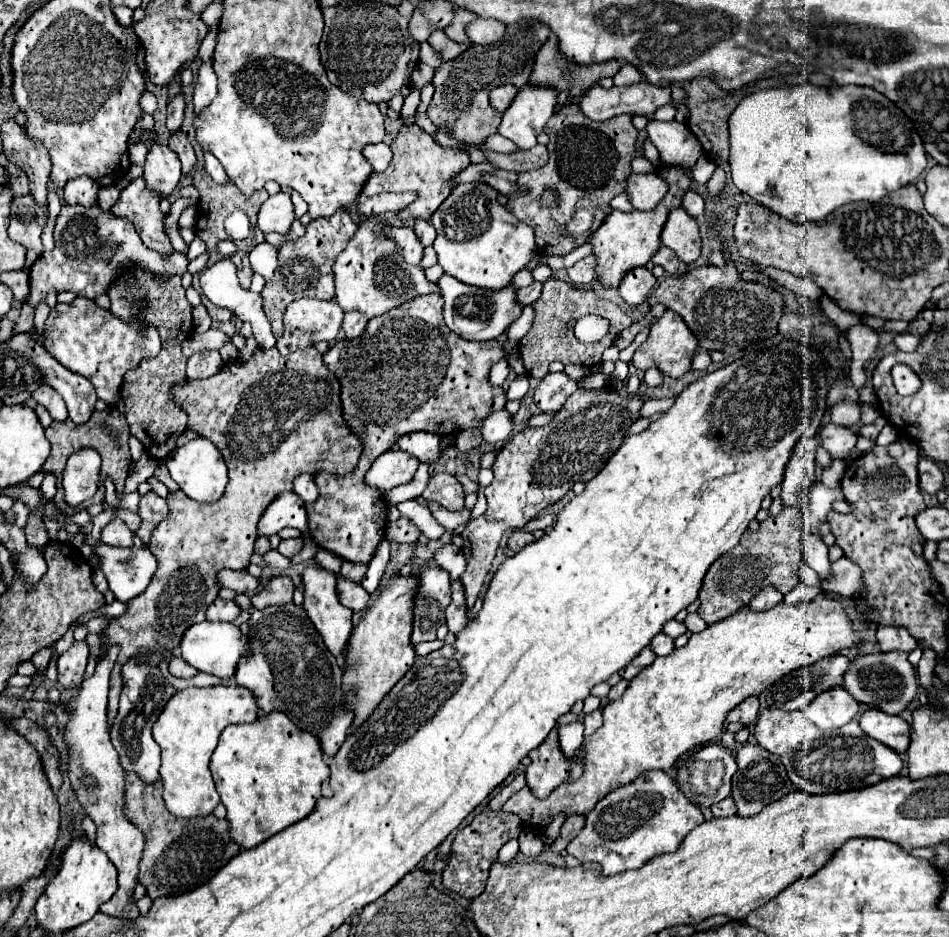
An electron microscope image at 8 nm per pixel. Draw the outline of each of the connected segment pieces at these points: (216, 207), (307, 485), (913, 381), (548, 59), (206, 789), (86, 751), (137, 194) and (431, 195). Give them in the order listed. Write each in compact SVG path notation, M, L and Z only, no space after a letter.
M199 170L199 172L193 174L193 186L201 192L201 198L199 198L199 220L197 220L197 224L195 224L195 234L207 244L207 250L209 250L209 256L211 256L211 258L209 258L209 264L215 264L217 260L221 260L221 254L219 254L219 250L217 250L217 242L227 240L225 228L223 228L225 218L227 218L231 212L235 212L235 210L243 210L243 212L247 212L249 220L251 220L253 226L255 226L255 222L257 222L257 212L259 212L261 204L267 200L269 194L267 194L265 190L259 190L259 192L255 192L251 198L245 198L245 196L239 192L239 188L235 188L235 184L217 184L217 182L213 182L213 178L211 178L205 170Z
M303 474L303 476L297 476L297 480L293 482L293 490L305 500L305 504L311 504L317 500L319 496L319 490L313 482L313 476L311 474Z
M895 364L891 370L893 386L897 388L899 394L903 396L911 396L921 388L921 378L904 364Z
M551 34L549 40L537 52L535 68L531 74L531 84L545 84L559 90L569 90L571 96L583 96L593 84L605 76L615 76L621 68L619 60L607 60L601 64L571 64L561 56L557 48L557 36Z
M219 684L213 688L189 688L177 692L165 706L153 726L153 740L161 748L161 782L163 798L171 814L181 818L207 816L219 804L209 760L217 746L219 734L231 724L257 720L257 698L241 686Z
M113 646L97 662L95 674L81 684L77 698L69 700L69 722L65 740L69 744L69 780L75 792L75 798L85 808L87 816L97 826L97 846L109 856L113 866L119 872L119 890L115 896L105 902L99 910L109 916L133 920L139 916L139 908L133 900L133 890L137 886L137 864L145 846L143 832L133 826L123 814L123 792L125 792L125 772L119 764L119 756L109 738L107 726L107 694L109 694L109 676L115 664L119 648Z
M143 178L133 180L121 192L121 198L115 202L111 212L117 218L131 220L147 248L157 250L163 256L173 252L173 246L169 244L169 238L165 236L165 224L163 224L165 214L159 208L157 196L153 196L145 188Z
M419 126L401 128L389 148L393 152L393 160L391 160L389 168L383 174L371 176L371 180L363 188L363 194L375 196L381 192L417 192L419 200L413 202L407 210L399 212L399 216L403 220L407 220L407 218L429 220L431 214L445 202L445 198L453 190L455 184L451 182L451 178L457 176L459 172L463 172L471 164L471 158L465 150L441 148L441 144L431 140L431 136L425 130L421 130Z

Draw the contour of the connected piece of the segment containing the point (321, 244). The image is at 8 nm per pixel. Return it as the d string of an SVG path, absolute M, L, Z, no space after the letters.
M345 208L337 210L331 218L317 218L311 220L307 226L305 236L297 240L287 240L277 248L277 260L279 266L271 280L267 280L261 296L263 296L263 310L271 322L271 330L275 338L283 334L283 312L285 306L297 298L319 298L319 300L331 300L333 298L333 272L331 266L339 252L343 252L345 244L353 238L357 230L357 224L351 220L351 216L345 212Z

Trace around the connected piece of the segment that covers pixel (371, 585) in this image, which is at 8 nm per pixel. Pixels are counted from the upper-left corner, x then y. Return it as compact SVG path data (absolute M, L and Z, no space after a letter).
M383 540L379 544L379 554L373 556L373 560L369 562L369 570L367 574L363 576L361 580L361 586L367 590L367 592L375 592L383 574L385 574L385 568L387 568L387 562L389 562L389 540Z

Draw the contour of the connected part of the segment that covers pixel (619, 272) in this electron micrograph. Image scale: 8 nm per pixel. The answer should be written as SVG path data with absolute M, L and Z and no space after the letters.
M665 166L659 170L659 176L665 178L669 182L669 192L665 194L665 198L659 202L657 208L649 210L649 212L641 212L641 210L631 210L631 212L621 212L621 210L613 210L605 222L599 226L599 230L593 234L591 238L591 246L593 246L593 254L597 256L597 280L605 286L605 288L617 288L623 280L623 276L637 268L637 266L645 266L653 254L659 250L661 240L659 234L663 230L663 224L667 220L667 214L673 208L681 206L681 196L689 190L689 176L681 170L681 168L673 168L673 166Z

